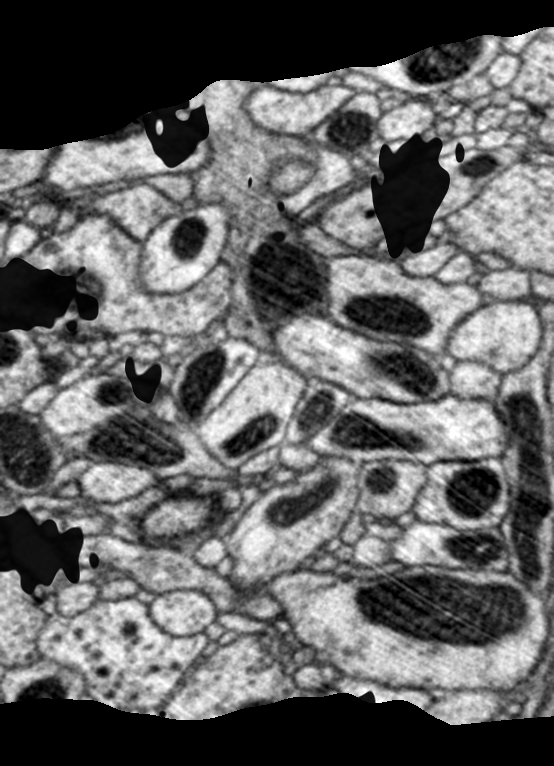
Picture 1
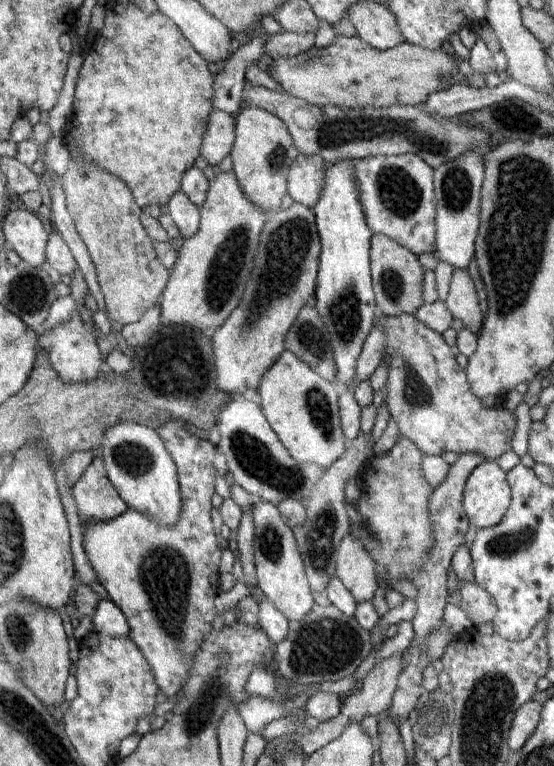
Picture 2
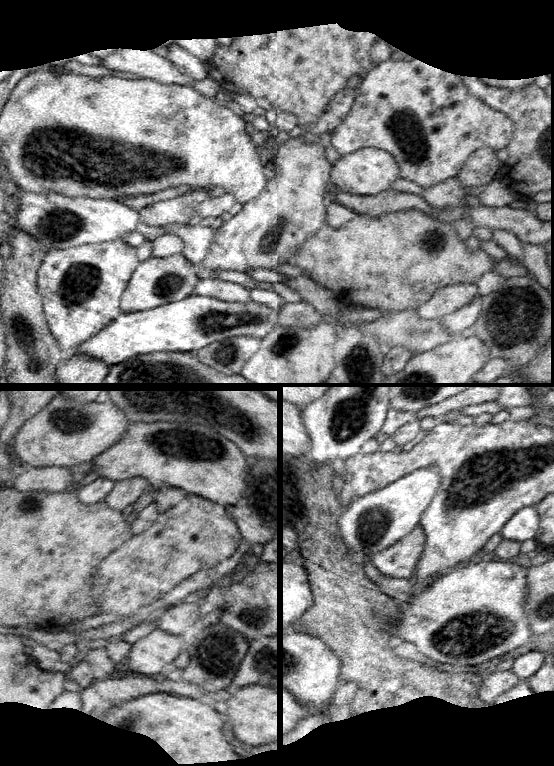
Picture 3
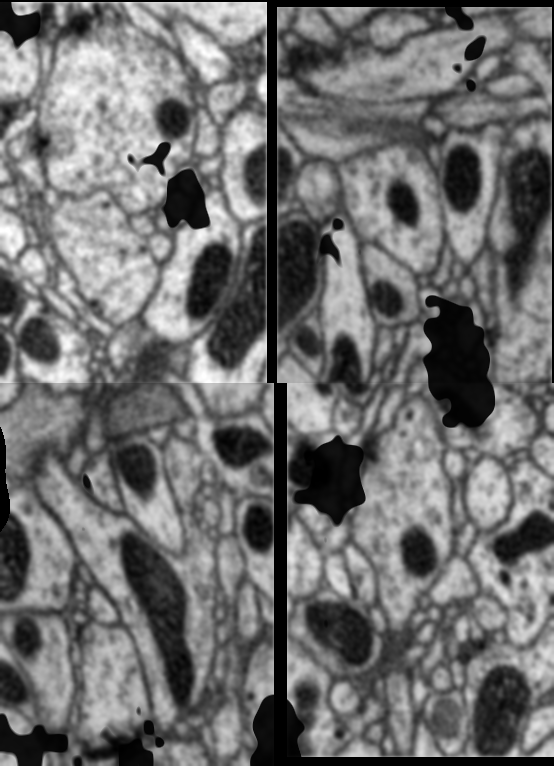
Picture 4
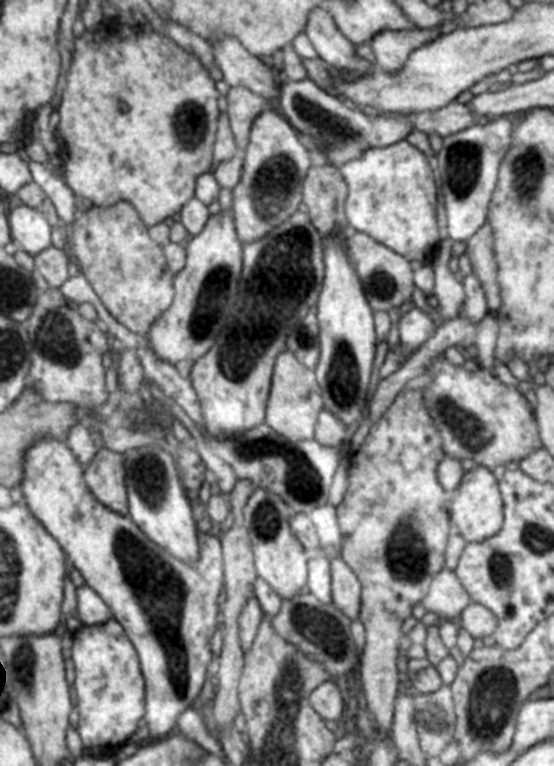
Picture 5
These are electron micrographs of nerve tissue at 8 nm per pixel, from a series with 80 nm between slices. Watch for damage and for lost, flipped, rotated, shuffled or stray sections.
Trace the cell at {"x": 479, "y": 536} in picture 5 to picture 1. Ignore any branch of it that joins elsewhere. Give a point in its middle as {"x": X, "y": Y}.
{"x": 176, "y": 613}

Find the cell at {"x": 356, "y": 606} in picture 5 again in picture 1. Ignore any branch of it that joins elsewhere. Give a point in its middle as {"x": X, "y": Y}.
{"x": 106, "y": 483}

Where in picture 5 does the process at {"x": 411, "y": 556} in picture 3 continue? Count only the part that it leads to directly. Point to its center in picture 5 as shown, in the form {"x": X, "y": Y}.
{"x": 105, "y": 476}

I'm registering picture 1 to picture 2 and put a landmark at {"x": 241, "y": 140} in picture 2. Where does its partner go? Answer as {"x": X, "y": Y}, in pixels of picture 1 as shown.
{"x": 504, "y": 314}

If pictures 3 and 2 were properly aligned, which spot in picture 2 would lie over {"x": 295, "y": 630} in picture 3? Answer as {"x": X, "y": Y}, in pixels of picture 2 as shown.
{"x": 35, "y": 369}

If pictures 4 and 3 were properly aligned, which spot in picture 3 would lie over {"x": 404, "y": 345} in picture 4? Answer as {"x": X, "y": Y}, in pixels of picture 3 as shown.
{"x": 209, "y": 268}

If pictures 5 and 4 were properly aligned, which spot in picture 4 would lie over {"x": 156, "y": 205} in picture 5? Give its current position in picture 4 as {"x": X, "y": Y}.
{"x": 139, "y": 199}

